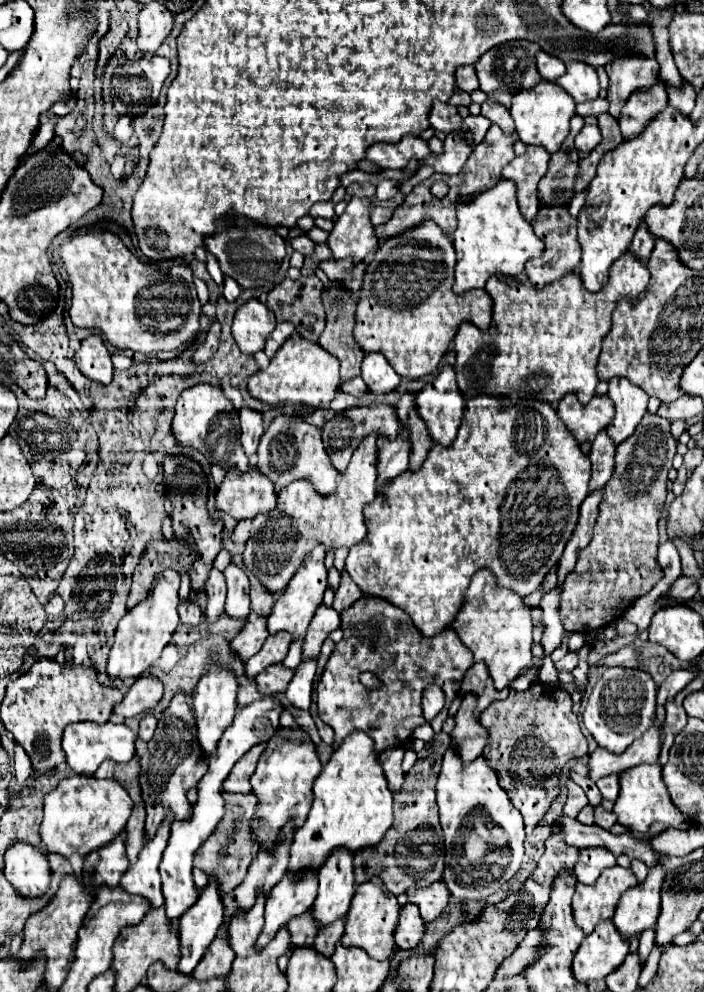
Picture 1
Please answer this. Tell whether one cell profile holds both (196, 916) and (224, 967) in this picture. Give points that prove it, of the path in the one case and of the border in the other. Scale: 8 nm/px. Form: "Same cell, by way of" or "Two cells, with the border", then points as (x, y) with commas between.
Two cells, with the border (192, 975), (197, 964), (203, 959), (207, 948), (221, 933)

